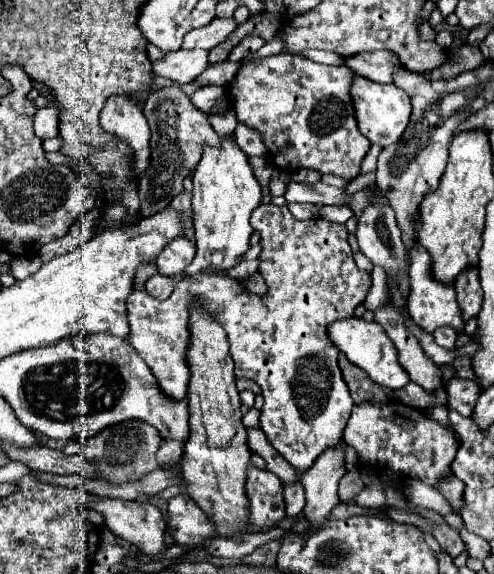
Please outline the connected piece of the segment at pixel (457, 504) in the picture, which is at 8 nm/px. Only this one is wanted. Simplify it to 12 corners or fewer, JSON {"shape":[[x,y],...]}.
{"shape":[[449,474],[437,490],[453,514],[461,512],[465,484]]}

